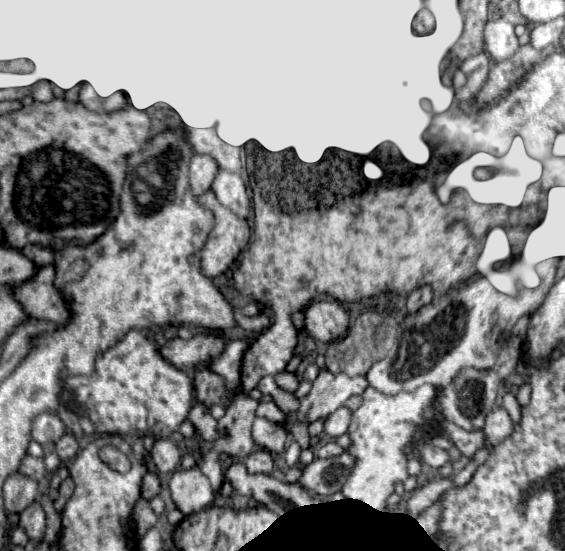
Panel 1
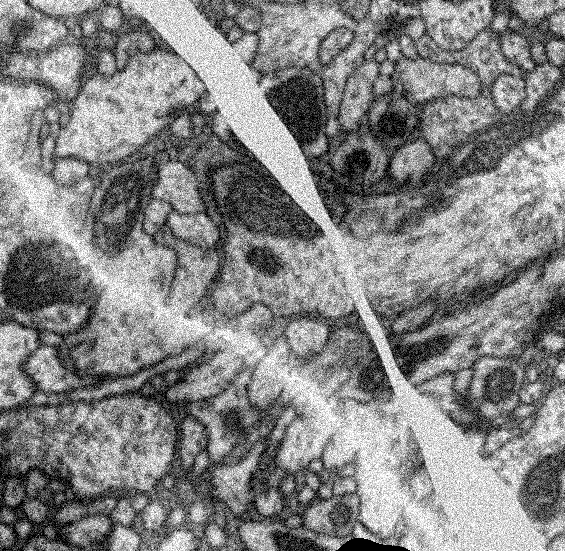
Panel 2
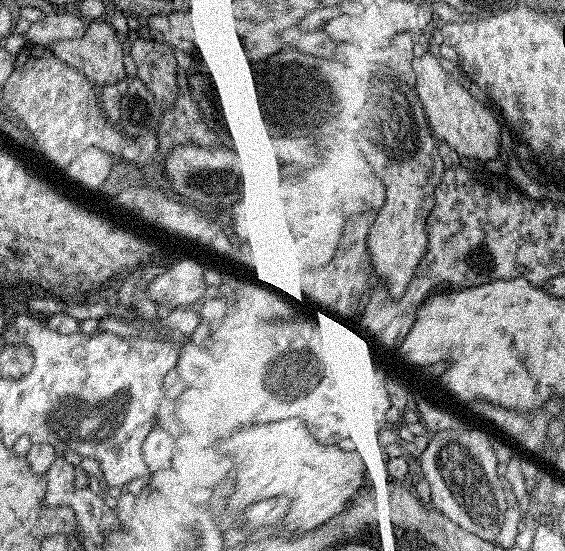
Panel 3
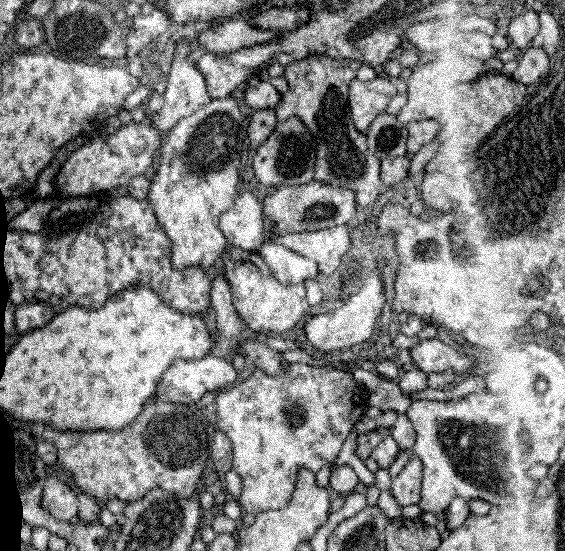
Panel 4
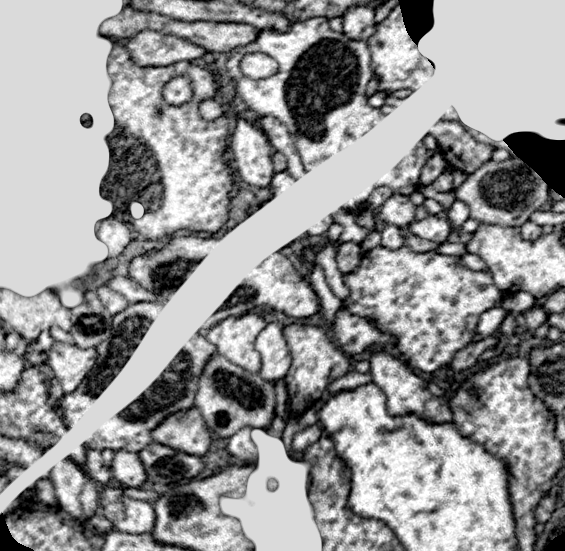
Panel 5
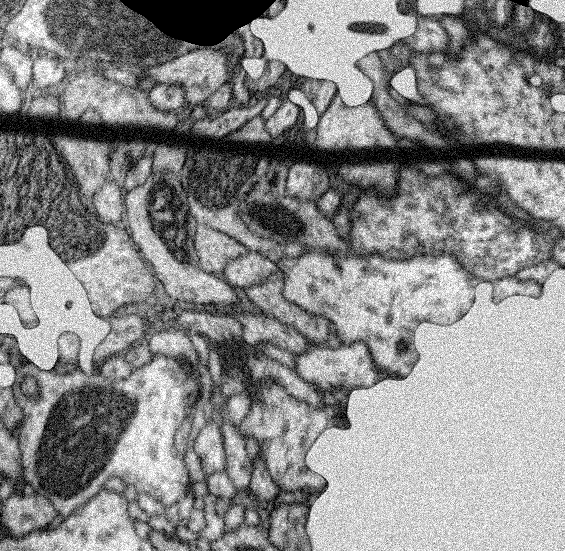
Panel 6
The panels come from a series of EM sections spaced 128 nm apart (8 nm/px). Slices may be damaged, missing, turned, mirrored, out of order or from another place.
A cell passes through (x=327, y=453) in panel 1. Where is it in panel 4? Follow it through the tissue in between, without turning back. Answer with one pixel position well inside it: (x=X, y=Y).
(x=406, y=488)

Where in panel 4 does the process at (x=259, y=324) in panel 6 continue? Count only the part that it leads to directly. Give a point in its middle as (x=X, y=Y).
(x=270, y=361)

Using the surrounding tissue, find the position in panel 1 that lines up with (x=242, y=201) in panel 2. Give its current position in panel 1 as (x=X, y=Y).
(x=281, y=173)

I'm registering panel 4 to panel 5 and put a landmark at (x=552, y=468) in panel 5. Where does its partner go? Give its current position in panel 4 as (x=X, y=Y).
(x=81, y=473)

